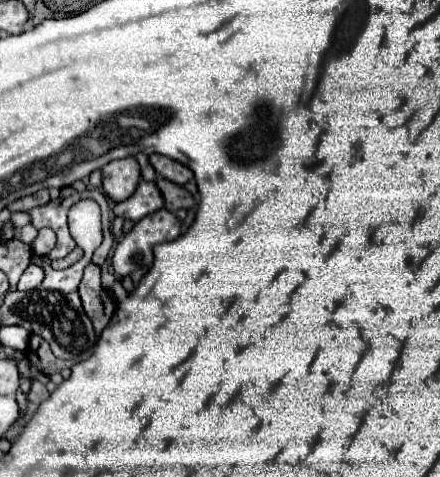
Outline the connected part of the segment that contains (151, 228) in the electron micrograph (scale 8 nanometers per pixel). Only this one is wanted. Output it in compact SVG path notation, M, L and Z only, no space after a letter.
M166 208L152 212L150 216L144 216L116 244L116 252L112 258L112 266L116 274L128 276L138 266L150 268L152 266L152 248L156 244L176 240L180 234L182 234L180 220Z

